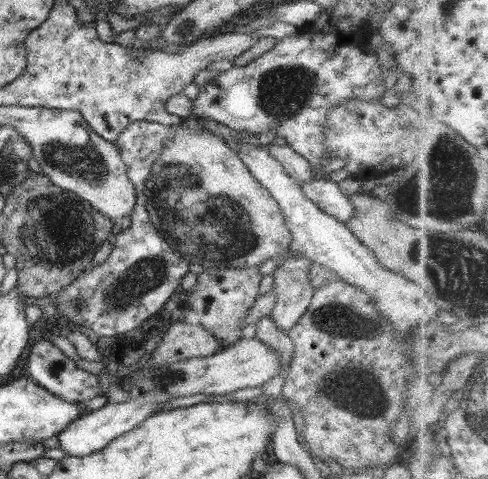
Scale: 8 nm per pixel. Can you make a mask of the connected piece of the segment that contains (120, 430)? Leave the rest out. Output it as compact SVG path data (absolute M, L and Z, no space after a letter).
M139 393L132 395L129 402L121 402L119 404L106 403L102 408L84 414L77 420L68 423L68 425L57 435L58 448L61 448L65 455L74 457L82 457L100 451L107 446L109 441L113 440L129 430L133 429L135 425L141 424L147 416L155 414L152 411L163 405L167 399L170 399L164 393Z

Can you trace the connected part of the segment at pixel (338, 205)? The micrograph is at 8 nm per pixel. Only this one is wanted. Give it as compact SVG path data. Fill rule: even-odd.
M311 179L300 186L301 192L325 214L334 216L339 222L347 223L353 215L353 206L348 196L343 195L334 179Z

